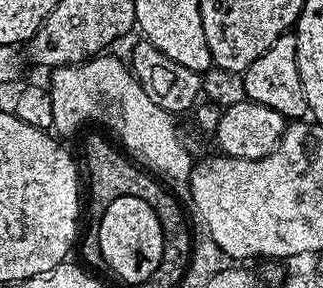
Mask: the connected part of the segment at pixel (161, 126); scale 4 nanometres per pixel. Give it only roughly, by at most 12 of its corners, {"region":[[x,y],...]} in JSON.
{"region":[[125,59],[51,69],[53,131],[108,120],[129,153],[187,185],[173,115]]}

